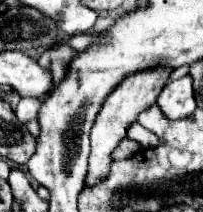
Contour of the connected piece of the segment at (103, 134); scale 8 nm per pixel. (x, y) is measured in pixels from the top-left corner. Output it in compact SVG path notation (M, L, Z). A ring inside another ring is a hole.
M154 65L142 71L136 71L132 75L128 75L102 103L100 113L96 115L96 121L92 125L92 133L90 133L90 141L92 141L92 153L90 153L90 165L88 165L88 175L86 175L86 185L92 185L96 181L102 181L108 173L108 167L112 163L110 153L116 149L116 145L124 139L124 133L128 129L128 125L132 125L136 121L136 115L142 109L148 109L152 103L156 103L158 93L162 91L162 87L166 85L168 77L172 75L174 69L170 69L170 65Z

